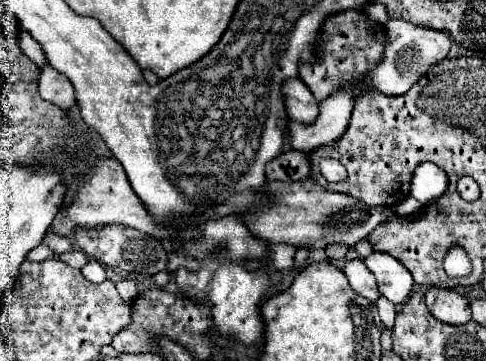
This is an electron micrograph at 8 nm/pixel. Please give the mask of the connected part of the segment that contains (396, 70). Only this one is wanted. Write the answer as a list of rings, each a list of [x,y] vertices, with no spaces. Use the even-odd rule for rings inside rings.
[[[388,20],[384,28],[388,34],[386,54],[384,54],[384,60],[378,64],[378,68],[368,76],[368,84],[372,84],[374,88],[378,88],[388,96],[398,96],[408,92],[410,86],[418,82],[420,76],[424,76],[428,66],[440,62],[450,52],[451,39],[440,30],[416,26],[406,20]]]

